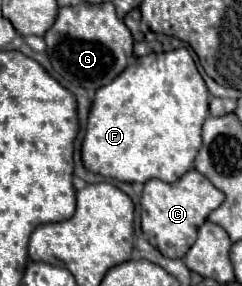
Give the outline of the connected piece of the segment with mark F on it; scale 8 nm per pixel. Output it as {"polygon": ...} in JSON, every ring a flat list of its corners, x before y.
{"polygon":[[182,47,168,53,150,53,138,57,110,85,104,85,96,91,82,143,84,167,92,173,126,183,146,183,148,179,174,183,194,165,194,157,202,145,202,123,206,121,206,115,208,87,200,77,188,49]]}

